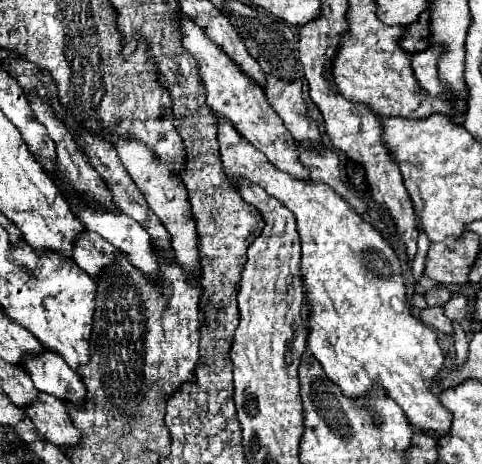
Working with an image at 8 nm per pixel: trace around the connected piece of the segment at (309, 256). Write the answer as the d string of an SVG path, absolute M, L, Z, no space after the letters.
M223 116L219 118L219 144L221 160L227 176L243 174L251 182L259 184L269 196L279 198L297 218L297 232L301 236L301 272L303 284L307 288L307 302L311 308L309 314L309 338L307 346L313 356L321 362L329 380L333 380L347 398L365 398L375 386L381 386L383 392L393 398L405 412L407 420L425 432L433 432L435 438L449 434L451 414L441 406L439 396L431 390L437 374L445 366L445 356L437 344L433 328L425 326L411 314L407 304L407 290L401 276L401 264L391 248L391 244L367 224L341 196L333 194L323 182L305 182L293 178L287 172L277 170L257 148L253 148Z

